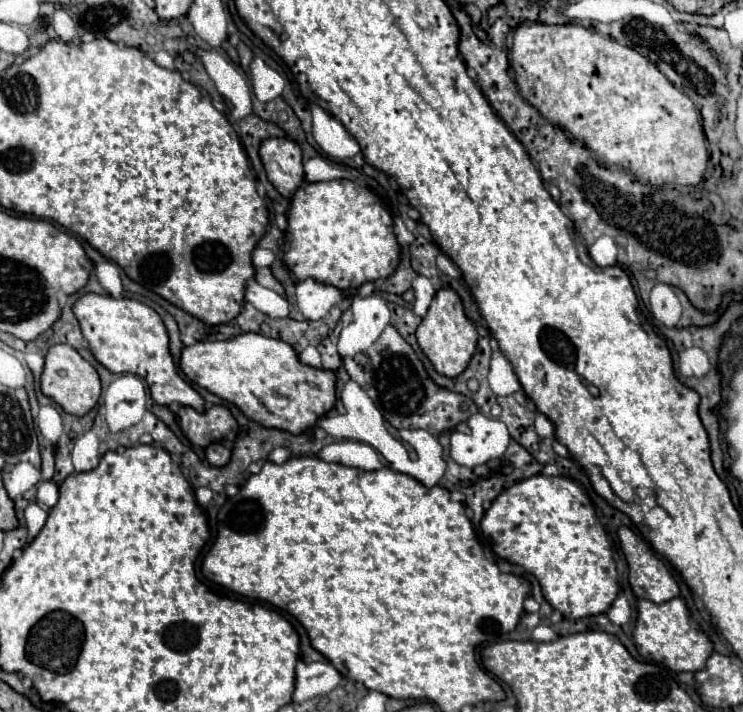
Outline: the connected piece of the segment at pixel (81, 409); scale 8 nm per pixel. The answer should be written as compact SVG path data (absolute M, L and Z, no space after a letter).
M66 343L52 345L46 353L46 365L42 373L42 393L52 397L66 413L82 417L86 415L100 399L100 377L96 369L72 347Z

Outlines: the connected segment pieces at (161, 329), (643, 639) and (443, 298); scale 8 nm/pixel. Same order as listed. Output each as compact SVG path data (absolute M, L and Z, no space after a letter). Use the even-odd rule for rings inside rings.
M88 293L76 301L74 315L80 321L80 329L88 339L94 357L106 369L112 373L140 375L148 383L152 399L158 405L180 403L184 407L194 407L196 411L206 411L202 395L178 375L170 353L168 331L154 309L134 299L114 299L110 295Z
M676 597L676 599L670 599L668 603L656 605L652 601L638 599L636 609L638 609L638 619L634 627L634 643L638 653L648 661L668 665L672 671L680 673L678 679L682 685L696 689L698 683L694 681L694 673L706 669L706 661L714 651L714 643L700 627L692 625L690 621L692 615L686 601ZM682 671L692 671L692 673L682 673Z
M444 287L436 291L426 317L416 329L416 339L420 349L426 353L426 357L432 361L432 365L440 375L456 377L460 375L460 371L464 371L468 359L472 357L472 351L476 349L478 335L476 335L476 327L470 323L470 319L464 313L460 295L454 289Z

